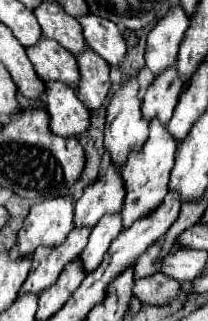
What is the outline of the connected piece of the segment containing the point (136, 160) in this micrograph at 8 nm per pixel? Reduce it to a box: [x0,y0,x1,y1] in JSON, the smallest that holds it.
[121,118,177,228]

